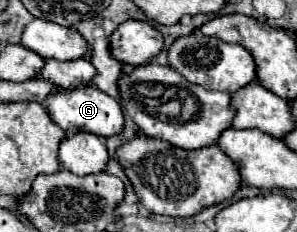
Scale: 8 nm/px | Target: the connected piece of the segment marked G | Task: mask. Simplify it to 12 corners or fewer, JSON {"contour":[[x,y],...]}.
{"contour":[[95,86],[55,90],[47,110],[67,136],[123,132],[119,102]]}

